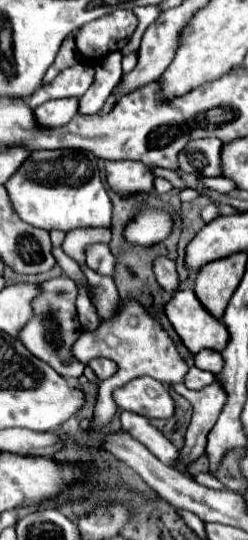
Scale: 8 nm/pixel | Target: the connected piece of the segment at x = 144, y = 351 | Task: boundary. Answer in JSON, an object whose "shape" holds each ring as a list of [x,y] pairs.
{"shape":[[[122,300],[120,314],[110,320],[100,324],[94,332],[84,332],[80,338],[74,342],[74,358],[80,360],[82,364],[90,362],[92,358],[110,358],[118,364],[117,372],[108,380],[103,381],[99,386],[98,399],[95,406],[94,417],[91,429],[96,431],[102,430],[106,424],[109,424],[117,410],[117,405],[112,400],[114,388],[134,380],[134,378],[148,375],[164,384],[182,384],[184,376],[188,372],[186,362],[180,358],[172,338],[162,330],[158,322],[136,302],[136,300]]]}

